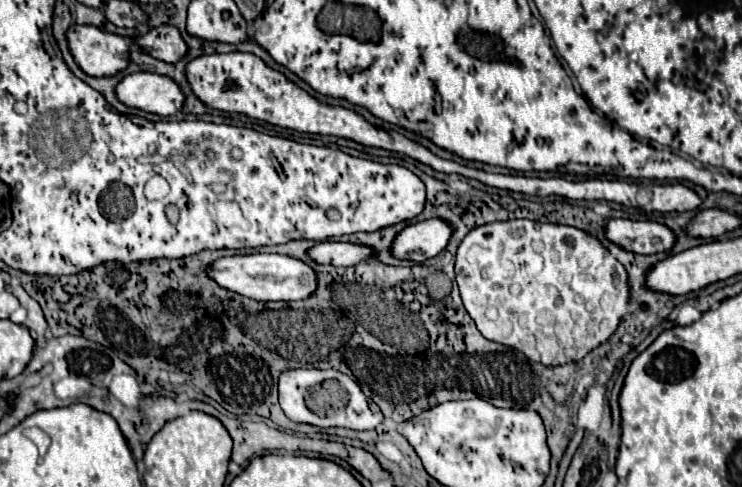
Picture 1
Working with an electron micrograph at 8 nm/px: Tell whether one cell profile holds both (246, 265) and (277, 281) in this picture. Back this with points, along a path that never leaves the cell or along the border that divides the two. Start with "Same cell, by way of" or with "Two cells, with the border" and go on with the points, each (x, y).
Same cell, by way of (278, 275)

